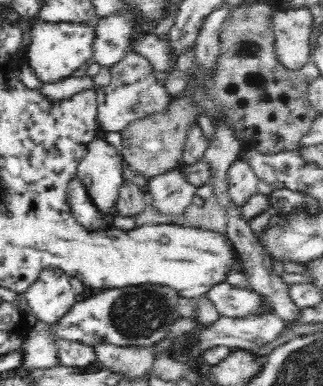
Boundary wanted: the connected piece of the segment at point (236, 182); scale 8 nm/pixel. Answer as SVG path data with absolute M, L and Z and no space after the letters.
M243 158L232 162L227 173L231 201L242 207L253 195L260 193L255 171Z

